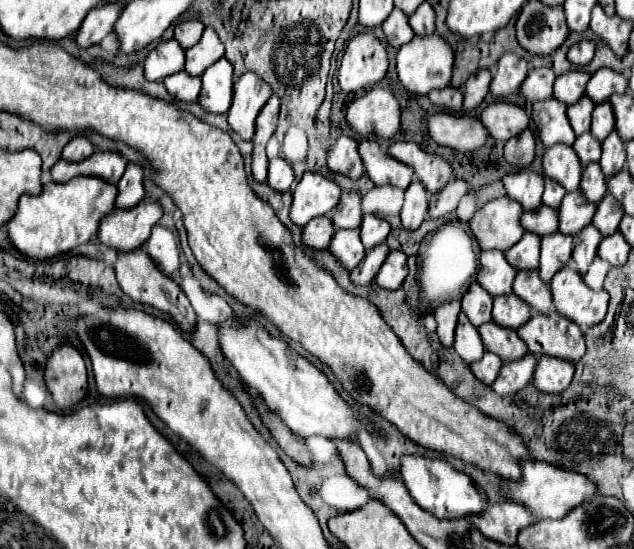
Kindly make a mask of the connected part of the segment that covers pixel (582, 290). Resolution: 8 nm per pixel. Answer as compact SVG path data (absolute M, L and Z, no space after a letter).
M569 265L551 279L551 293L555 309L575 321L583 331L599 323L607 313L609 293L589 289L579 271Z

